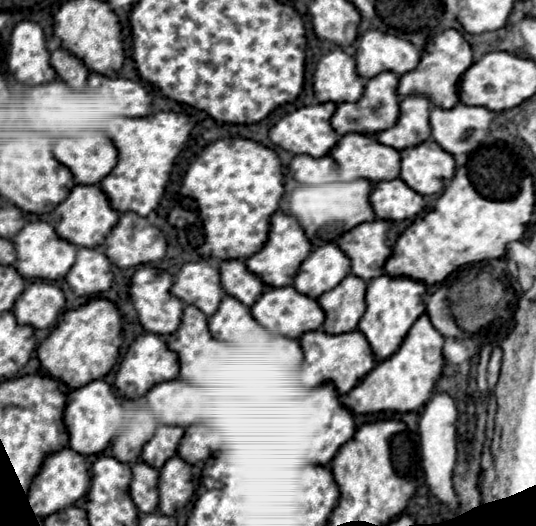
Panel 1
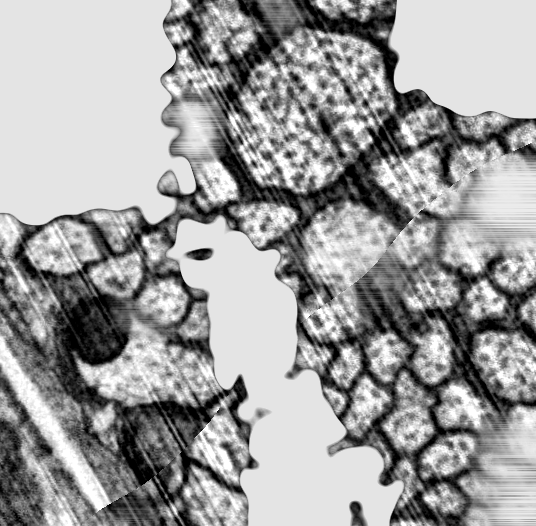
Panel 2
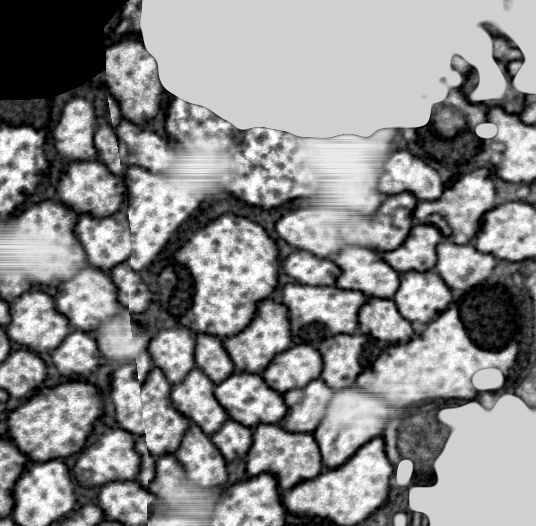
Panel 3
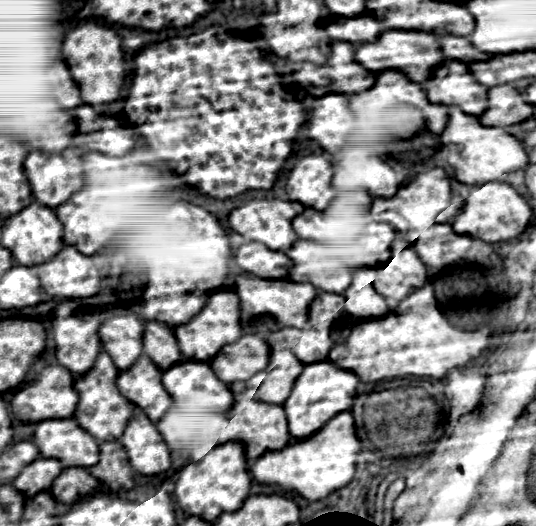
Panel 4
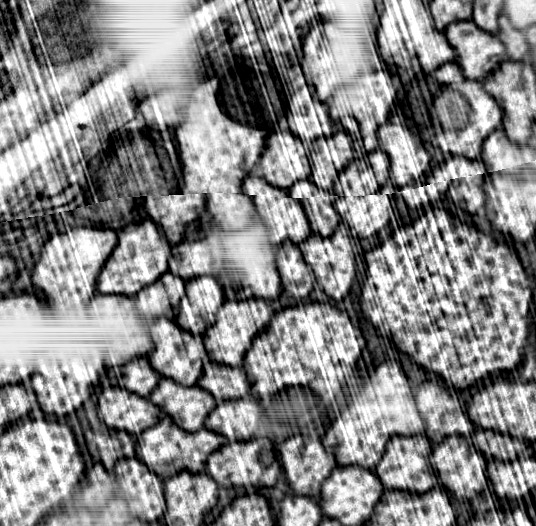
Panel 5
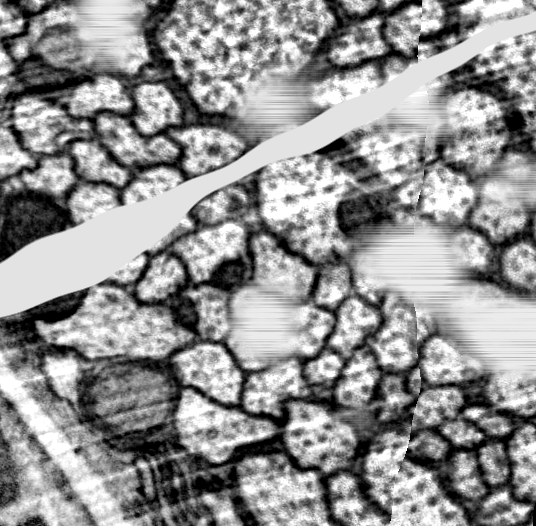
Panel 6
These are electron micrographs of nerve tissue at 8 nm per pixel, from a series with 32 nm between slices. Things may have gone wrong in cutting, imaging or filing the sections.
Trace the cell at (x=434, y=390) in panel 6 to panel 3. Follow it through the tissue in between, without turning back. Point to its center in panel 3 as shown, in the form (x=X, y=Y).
(x=127, y=502)

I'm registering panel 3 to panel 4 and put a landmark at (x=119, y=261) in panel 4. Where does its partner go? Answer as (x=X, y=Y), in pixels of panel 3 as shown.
(x=169, y=275)

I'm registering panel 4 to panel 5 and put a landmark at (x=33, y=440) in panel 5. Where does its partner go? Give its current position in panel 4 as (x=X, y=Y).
(x=155, y=522)

